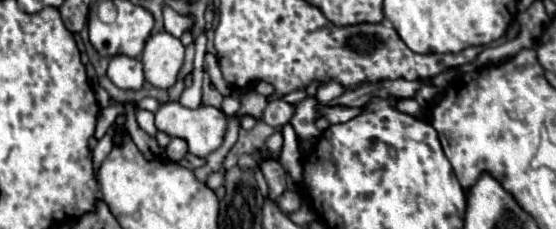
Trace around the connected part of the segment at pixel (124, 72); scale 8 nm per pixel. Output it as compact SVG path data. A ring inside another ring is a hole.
M114 56L108 66L108 78L118 86L118 88L130 88L138 90L144 82L142 74L142 64L136 58L128 56Z

